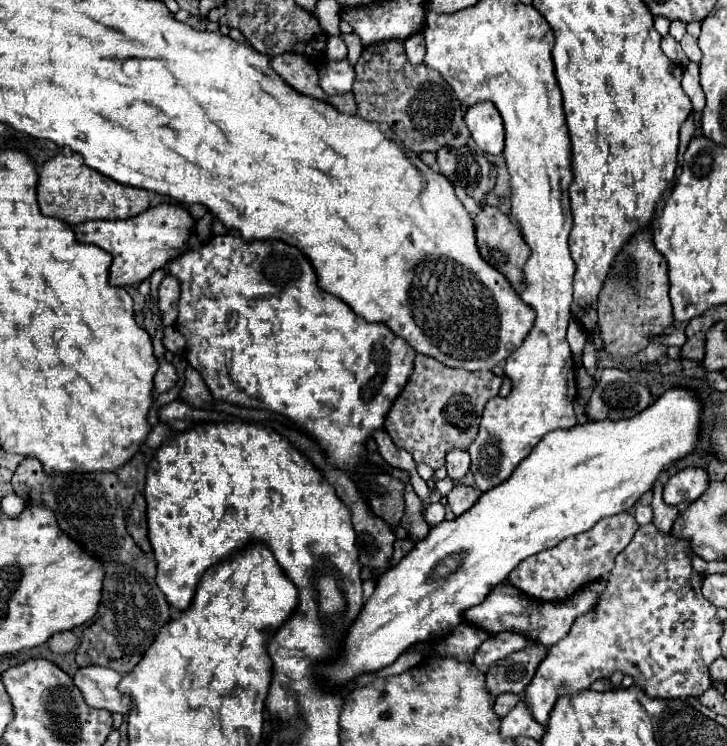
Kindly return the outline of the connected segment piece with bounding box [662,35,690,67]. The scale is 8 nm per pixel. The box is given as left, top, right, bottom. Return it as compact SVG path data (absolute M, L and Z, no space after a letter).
M672 35L662 37L662 51L664 51L674 63L678 63L678 65L682 65L682 67L686 67L686 65L690 63L690 59L684 55L680 43L678 43Z

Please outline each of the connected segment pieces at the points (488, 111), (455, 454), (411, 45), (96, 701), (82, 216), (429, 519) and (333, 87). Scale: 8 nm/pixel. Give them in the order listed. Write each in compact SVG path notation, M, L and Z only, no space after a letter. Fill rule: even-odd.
M490 101L470 105L464 113L464 121L472 133L476 145L490 153L502 155L504 151L504 125L498 109Z
M450 449L446 453L446 469L448 476L459 481L470 471L471 459L468 451L462 449Z
M420 33L410 35L406 39L404 47L406 47L406 55L408 55L408 61L410 63L422 63L424 53L426 53L426 47L424 47L424 37Z
M84 667L78 669L74 675L74 685L80 689L84 701L90 707L106 709L110 713L128 715L130 713L130 701L118 691L122 675L108 669L108 667Z
M58 155L44 163L40 173L40 189L38 189L38 205L40 211L48 217L58 217L68 225L78 225L84 221L98 219L130 219L140 215L150 207L148 191L134 189L128 185L120 185L114 179L94 171L82 161L82 155Z
M440 502L430 504L424 514L425 521L431 526L437 525L438 523L445 520L446 507Z
M348 57L342 61L324 61L318 69L320 85L328 95L342 95L344 91L352 89L354 81L354 67L348 63Z

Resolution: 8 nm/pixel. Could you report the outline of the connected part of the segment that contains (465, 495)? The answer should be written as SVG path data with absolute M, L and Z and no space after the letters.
M454 485L454 489L446 497L448 497L448 507L458 517L478 501L480 493L474 487L468 487L468 485Z

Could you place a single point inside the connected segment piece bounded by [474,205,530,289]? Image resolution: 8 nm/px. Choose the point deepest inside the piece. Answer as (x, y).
(500, 242)

